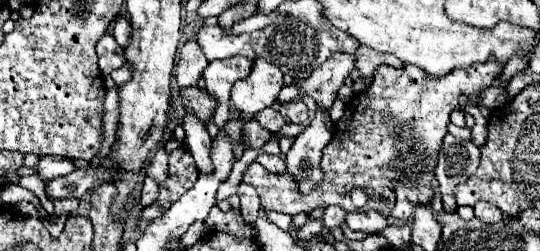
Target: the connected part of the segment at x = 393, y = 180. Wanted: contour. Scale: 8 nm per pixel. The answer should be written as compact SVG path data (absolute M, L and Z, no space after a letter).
M490 56L488 62L472 64L470 68L454 68L442 78L430 76L410 64L404 68L378 66L372 86L356 94L346 104L346 114L336 122L332 142L326 146L326 152L320 160L324 176L310 196L298 194L292 174L272 174L256 162L248 166L244 182L258 190L262 208L290 216L332 204L338 204L346 212L354 212L358 208L352 204L350 192L360 188L368 196L368 202L362 210L374 208L384 218L390 218L392 208L388 206L394 202L394 188L398 182L406 186L438 186L438 180L434 178L434 166L442 138L446 136L446 128L450 124L452 110L464 110L460 96L466 96L470 104L478 106L480 92L486 90L500 74L502 66L494 56Z

